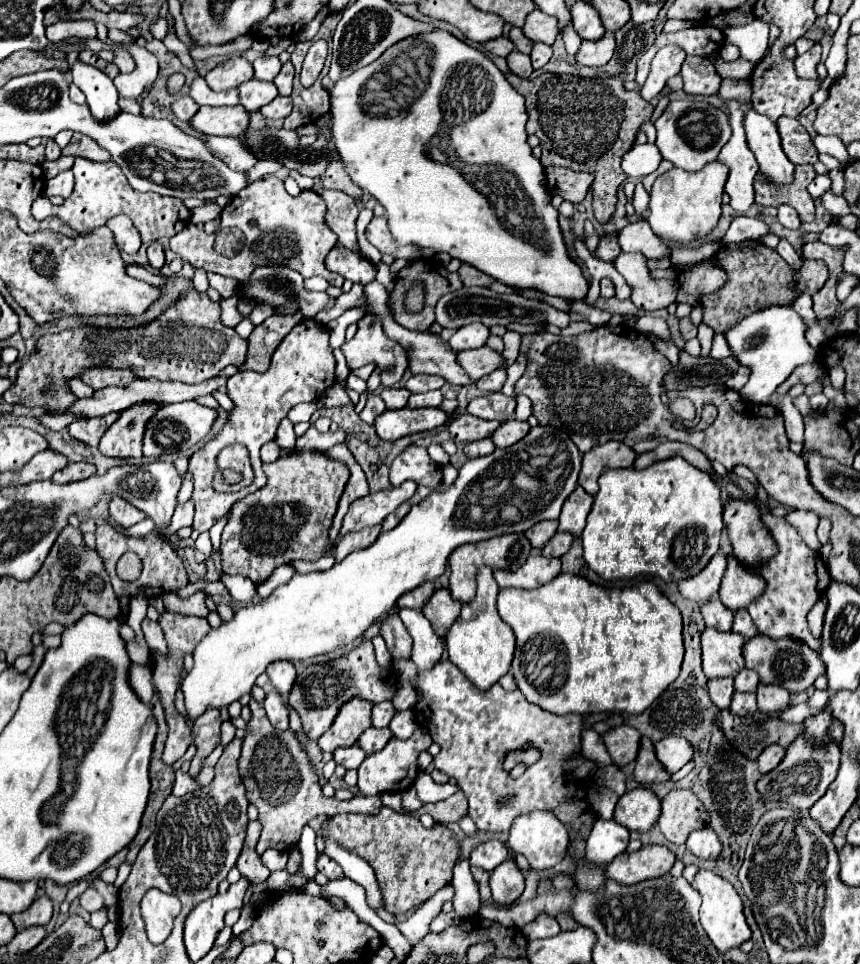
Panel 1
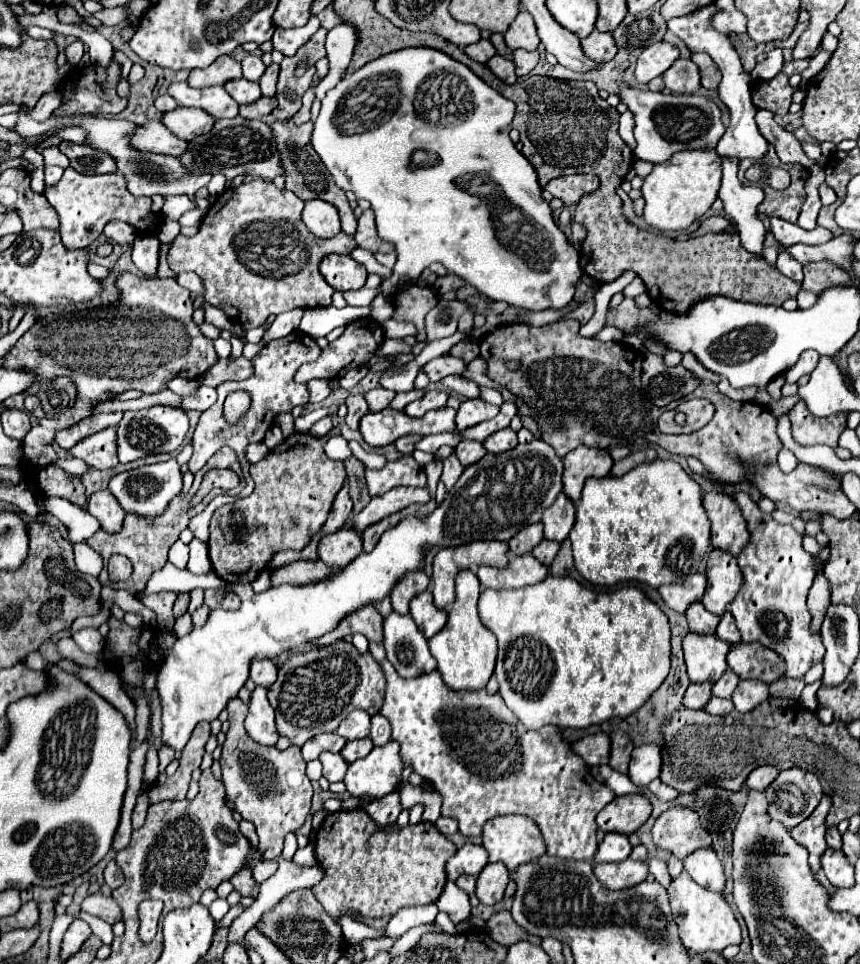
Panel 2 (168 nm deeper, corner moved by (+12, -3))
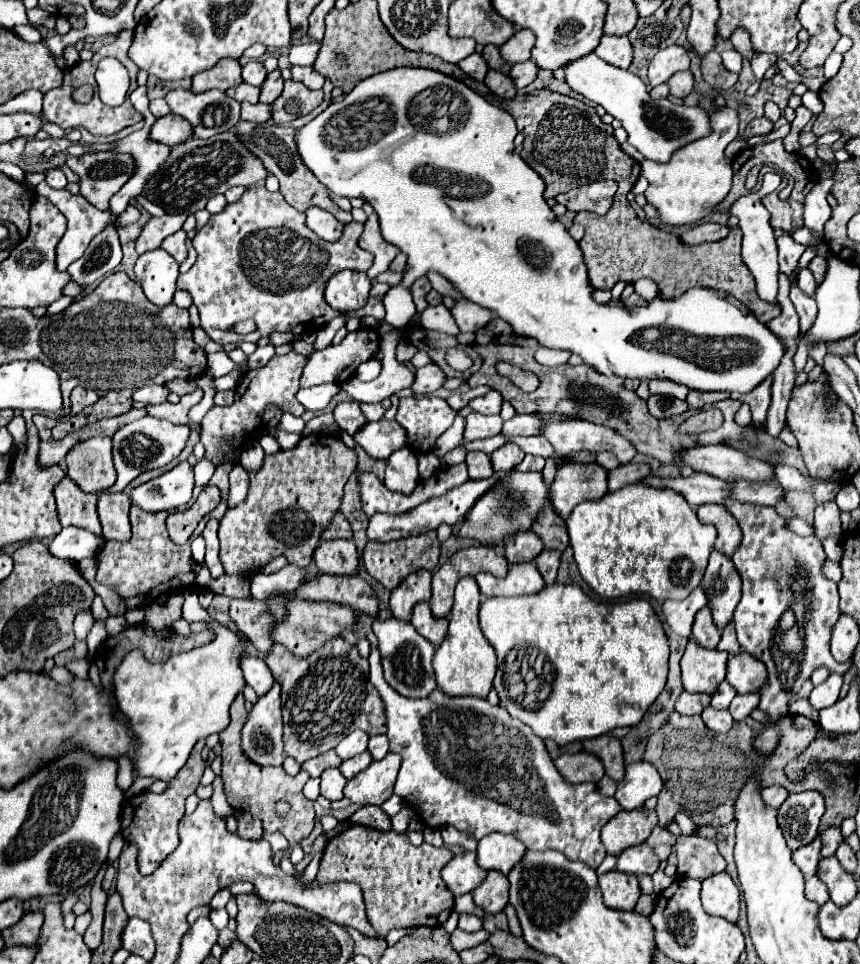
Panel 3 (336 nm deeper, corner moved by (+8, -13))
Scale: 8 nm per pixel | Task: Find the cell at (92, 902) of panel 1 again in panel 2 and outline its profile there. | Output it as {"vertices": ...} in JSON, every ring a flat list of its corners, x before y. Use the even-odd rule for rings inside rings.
{"vertices":[[94,893,94,895,88,895,82,905,80,905,82,911,94,915,94,917,100,917,104,921,108,921,110,925,118,919,122,919,122,909,118,907,118,903,112,899,112,897,104,897,100,893]]}

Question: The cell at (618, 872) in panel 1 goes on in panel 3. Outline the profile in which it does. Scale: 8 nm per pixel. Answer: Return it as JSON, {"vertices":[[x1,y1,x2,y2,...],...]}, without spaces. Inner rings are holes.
{"vertices":[[608,871,600,875,600,889,604,905,618,911,632,911,640,897,640,887,636,875,624,875,620,871]]}

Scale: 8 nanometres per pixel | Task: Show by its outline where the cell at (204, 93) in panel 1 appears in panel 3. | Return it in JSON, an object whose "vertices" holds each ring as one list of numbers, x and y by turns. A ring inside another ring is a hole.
{"vertices":[[174,89,166,95,166,103,172,113,178,113,190,121,194,129,192,137,200,139,230,131,240,121,240,103,230,99,220,89,210,89,196,95,192,91]]}

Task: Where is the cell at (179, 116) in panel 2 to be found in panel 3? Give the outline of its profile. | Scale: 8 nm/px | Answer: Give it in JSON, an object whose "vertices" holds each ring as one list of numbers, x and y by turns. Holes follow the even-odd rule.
{"vertices":[[164,115,164,117,158,117,156,123,152,125,150,129,150,137,152,141,158,141,158,143,164,143,164,145,178,145,180,141,188,141,192,135,192,127,190,123,180,117,180,115]]}

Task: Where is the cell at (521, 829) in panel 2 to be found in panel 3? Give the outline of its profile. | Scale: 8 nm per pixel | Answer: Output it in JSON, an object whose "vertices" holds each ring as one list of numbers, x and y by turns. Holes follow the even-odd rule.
{"vertices":[[490,833,478,841,478,865,486,871,500,871,504,875,524,857,526,847,512,835]]}

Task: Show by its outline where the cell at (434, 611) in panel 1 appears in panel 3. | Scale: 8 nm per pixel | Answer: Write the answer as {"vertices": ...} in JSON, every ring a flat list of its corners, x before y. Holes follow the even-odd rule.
{"vertices":[[418,603,414,607,414,613,412,613,412,621,414,629,424,637,428,639,434,647,438,647,444,637,446,637,446,631,448,631,448,619,436,619,430,611,430,605,428,603]]}

